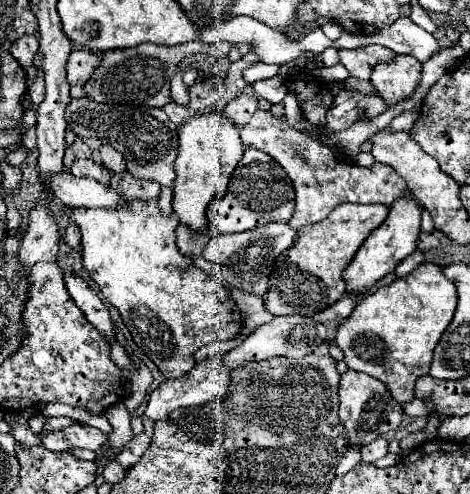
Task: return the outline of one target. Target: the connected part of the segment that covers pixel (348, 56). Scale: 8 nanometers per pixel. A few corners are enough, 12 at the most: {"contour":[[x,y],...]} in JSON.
{"contour":[[370,44],[340,50],[342,64],[354,78],[368,80],[374,64],[392,60],[390,48]]}

